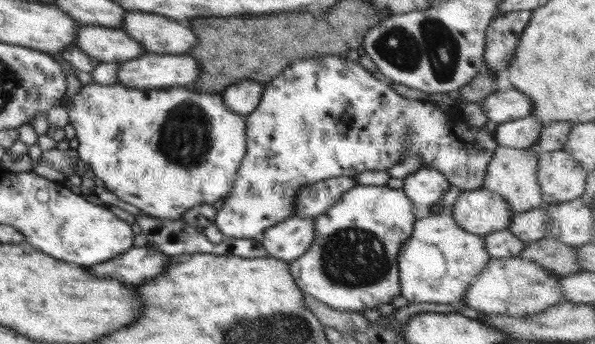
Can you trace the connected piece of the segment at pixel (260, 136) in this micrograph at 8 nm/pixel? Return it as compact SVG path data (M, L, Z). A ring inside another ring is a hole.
M319 55L288 65L264 83L257 108L245 120L247 153L214 220L225 237L258 237L267 228L293 216L295 197L303 185L333 177L354 177L365 170L387 171L412 154L420 156L422 165L442 172L461 191L481 189L489 161L498 148L493 133L487 132L486 127L475 131L464 119L455 122L449 111L442 111L429 101L407 99L359 63L338 55Z

